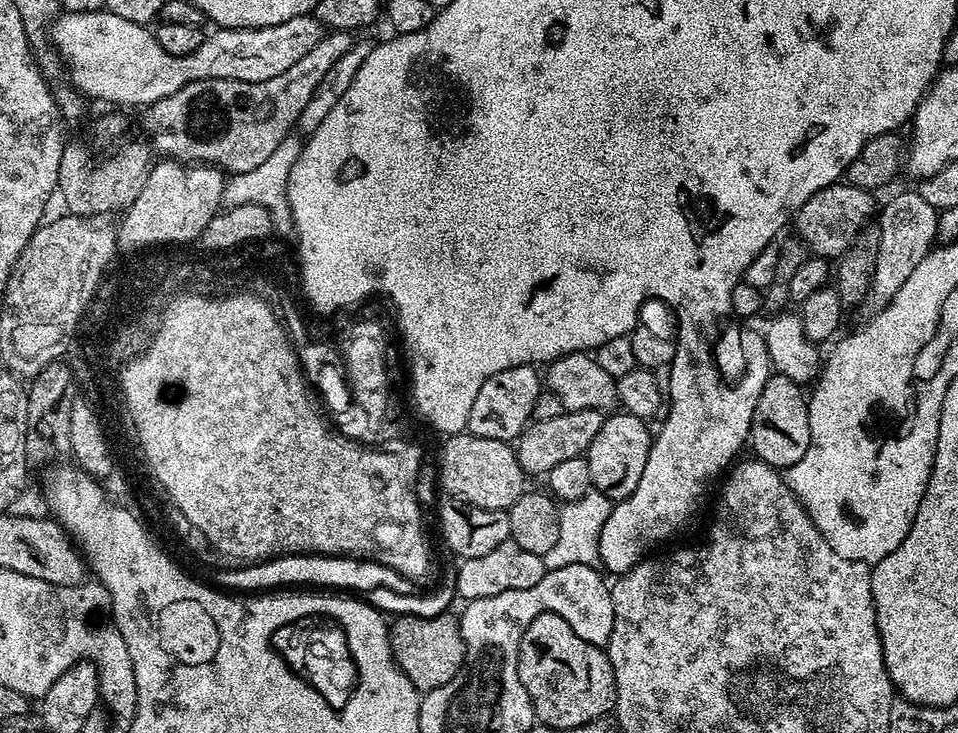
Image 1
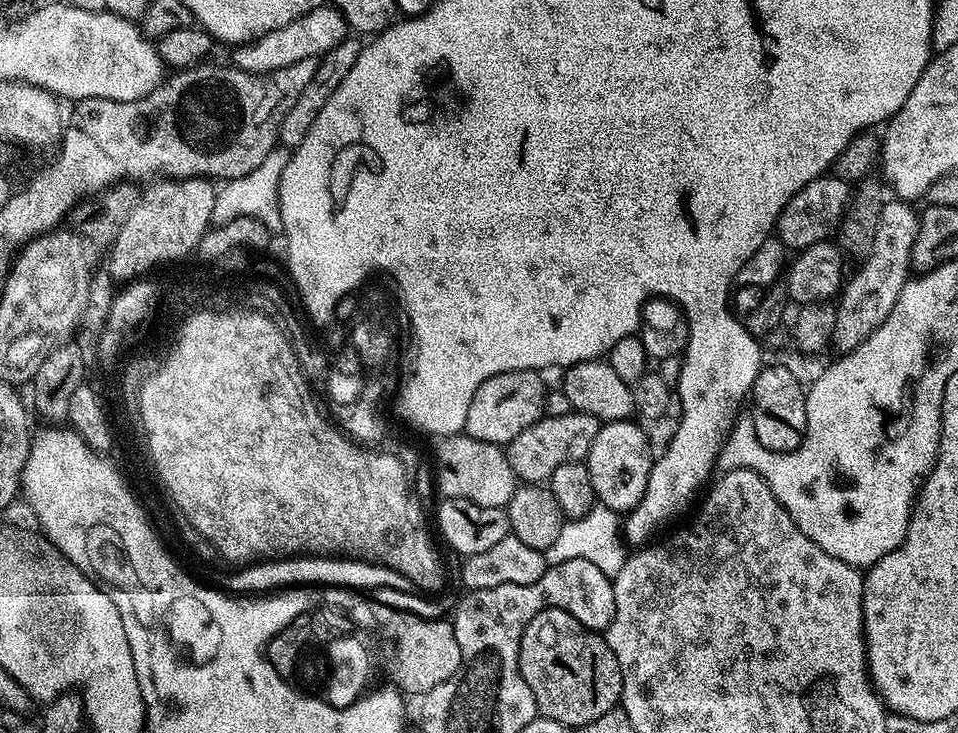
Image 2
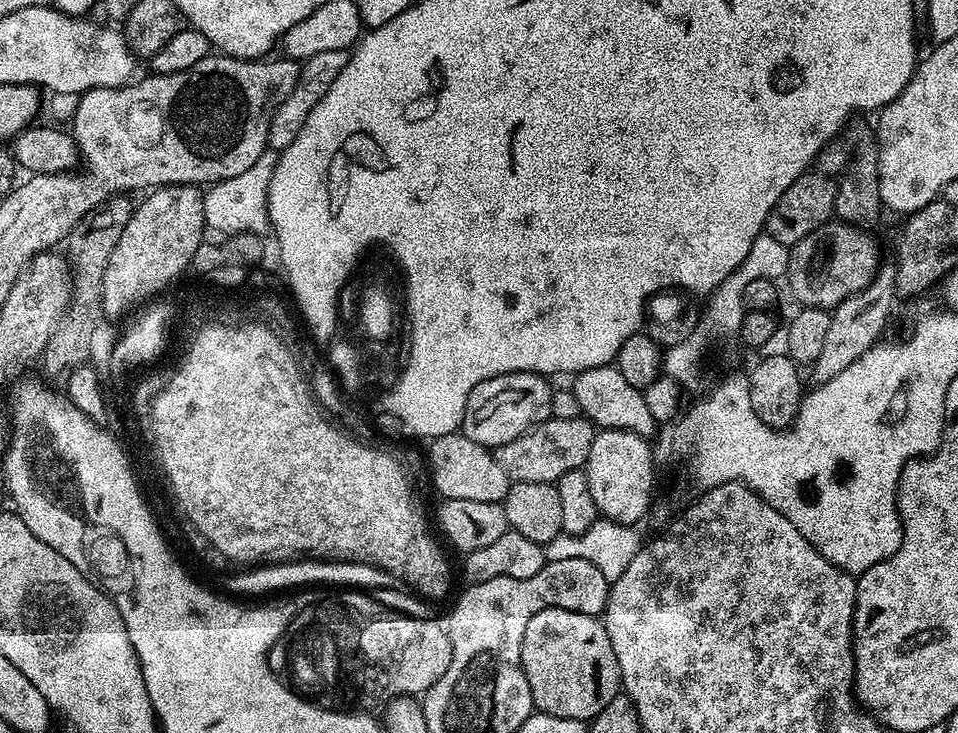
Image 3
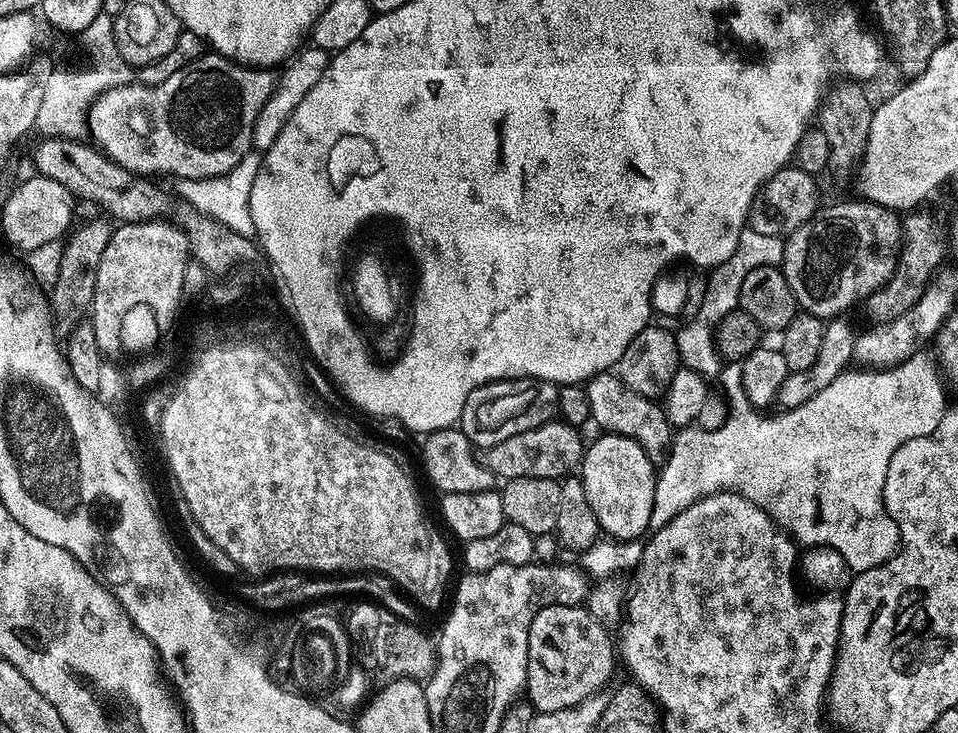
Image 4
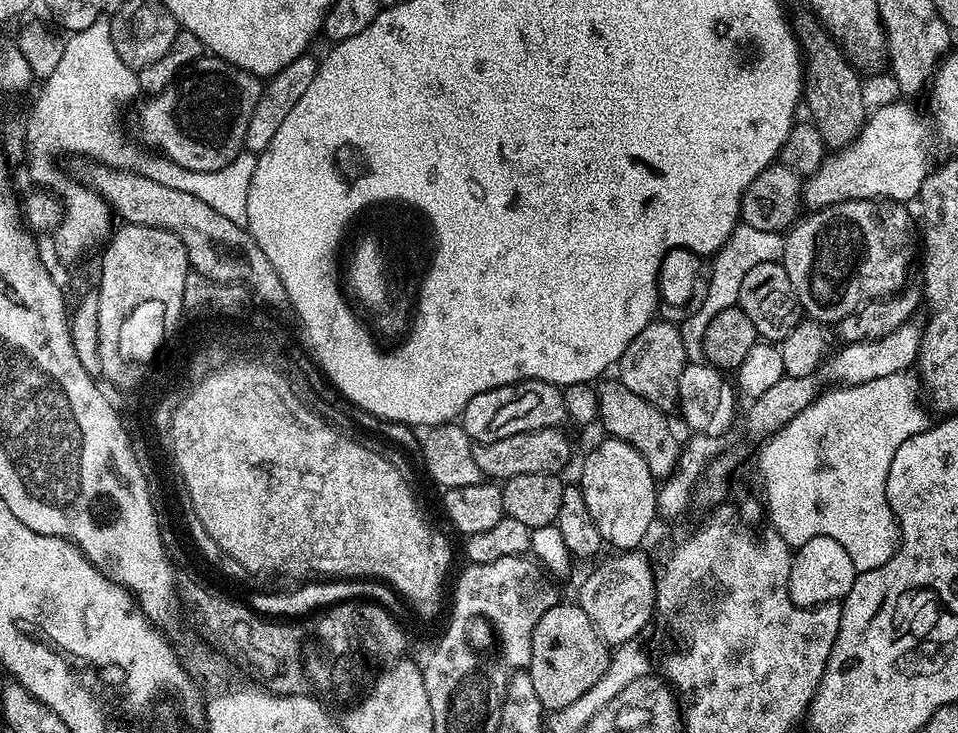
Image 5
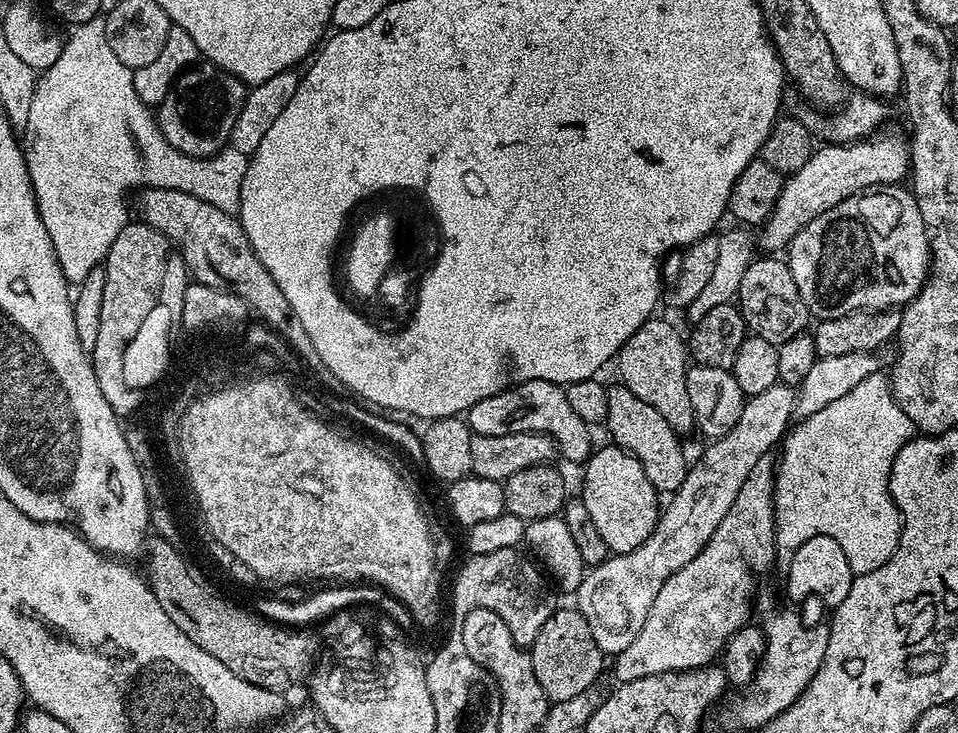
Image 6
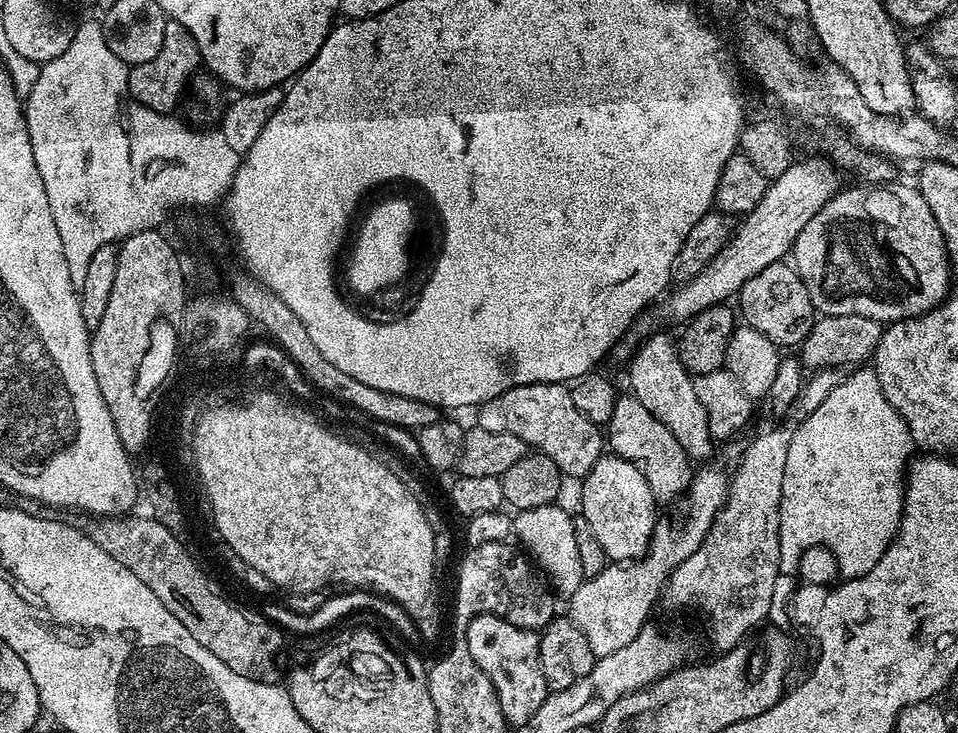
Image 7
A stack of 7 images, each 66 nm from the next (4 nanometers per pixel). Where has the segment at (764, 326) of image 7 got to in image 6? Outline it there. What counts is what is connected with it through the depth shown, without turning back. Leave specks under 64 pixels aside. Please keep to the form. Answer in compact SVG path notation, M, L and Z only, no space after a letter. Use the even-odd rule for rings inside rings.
M772 254L761 257L761 260L760 257L753 259L742 274L738 307L751 335L761 336L766 338L766 342L779 346L808 328L810 313L806 302L802 302L802 294L798 294L798 286L794 283L794 274L790 274L787 259Z

